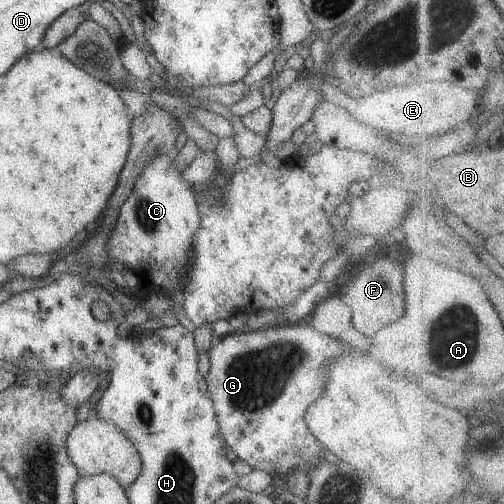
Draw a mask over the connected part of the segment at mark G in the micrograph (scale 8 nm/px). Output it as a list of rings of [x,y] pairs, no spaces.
[[[294,320],[265,330],[229,332],[214,341],[208,350],[210,367],[204,379],[219,434],[236,458],[272,477],[286,476],[289,472],[308,475],[323,462],[323,446],[307,432],[303,412],[323,390],[327,360],[345,354],[347,346]]]

